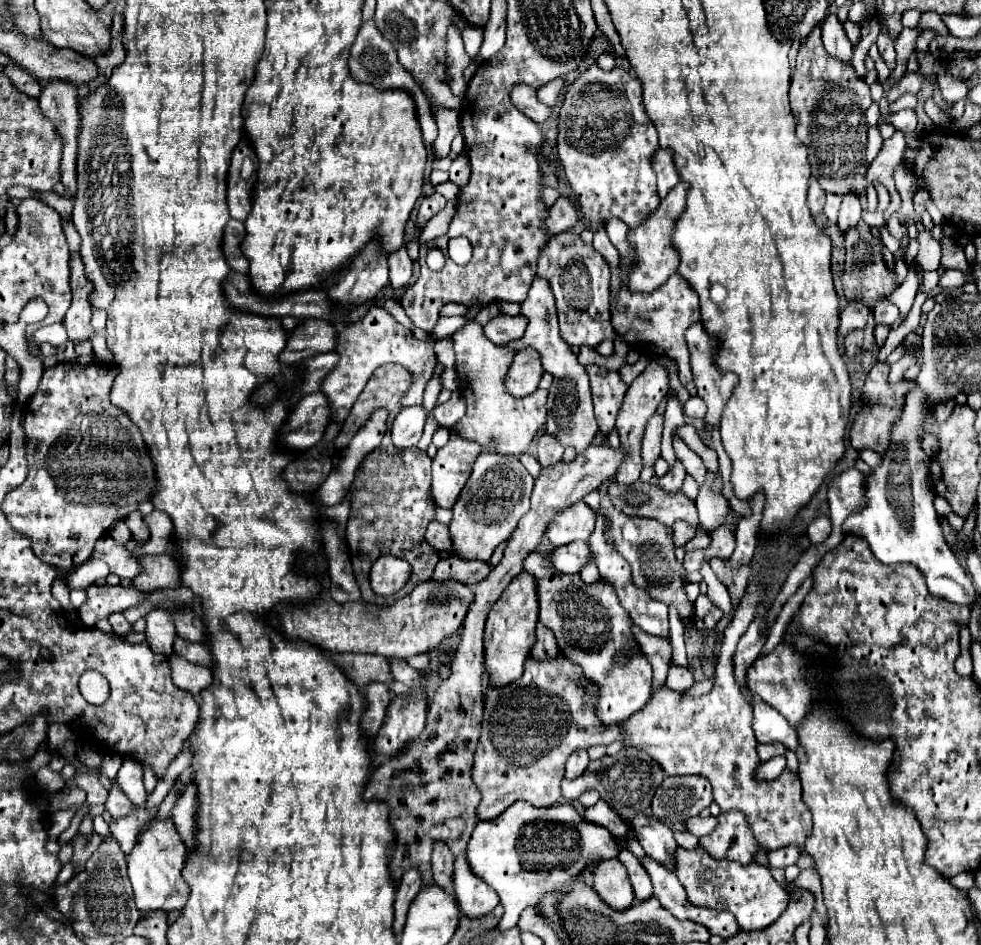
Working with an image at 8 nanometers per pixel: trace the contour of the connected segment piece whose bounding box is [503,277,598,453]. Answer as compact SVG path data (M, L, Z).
M538 277L534 279L534 283L528 291L528 297L522 303L520 313L528 319L526 333L520 339L503 346L516 350L534 347L540 353L544 371L552 373L552 377L554 377L550 395L548 395L546 431L552 433L564 447L574 447L578 453L582 453L586 447L590 447L590 439L594 439L594 431L598 431L590 385L588 385L588 375L586 375L584 367L578 363L572 347L568 343L564 343L558 333L554 295L550 295L550 291L548 291L546 283L542 283L542 279L538 279Z

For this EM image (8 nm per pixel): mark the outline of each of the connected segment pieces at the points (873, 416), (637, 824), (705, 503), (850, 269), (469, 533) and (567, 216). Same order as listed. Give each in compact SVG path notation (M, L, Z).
M876 363L872 367L872 371L868 373L866 377L866 383L864 383L864 391L862 391L862 399L872 399L872 407L870 411L858 411L856 415L856 421L850 429L850 445L854 449L872 449L880 455L886 453L886 449L890 447L892 443L892 435L890 435L890 427L898 421L898 417L902 415L902 407L904 407L904 401L906 401L906 393L910 389L914 389L914 383L904 379L904 381L898 381L898 383L888 383L888 373L890 373L890 367L884 365L884 363Z
M636 815L636 819L632 821L634 833L640 841L640 845L644 847L646 855L652 857L654 861L658 861L660 865L664 865L668 871L676 873L676 841L674 841L674 833L670 831L668 825L664 825L662 821L654 819L654 817L646 817L646 815Z
M706 471L706 481L700 485L700 493L696 497L696 507L700 515L700 527L706 533L716 531L718 527L726 525L726 517L732 511L730 501L722 495L722 475Z
M860 221L856 227L846 231L846 263L844 263L842 283L844 283L844 295L848 301L862 299L864 305L868 307L874 307L876 301L884 299L886 293L892 293L898 287L896 275L890 273L884 265L882 243L872 235L870 227L864 221Z
M484 451L476 459L472 475L452 509L454 519L450 523L450 535L456 547L456 555L464 559L488 561L494 549L512 535L520 517L524 517L530 509L532 487L534 477L524 469L518 457Z
M558 197L556 203L548 209L548 215L542 223L542 229L554 235L554 233L572 229L576 225L576 221L578 221L578 213L576 213L574 203L566 197Z

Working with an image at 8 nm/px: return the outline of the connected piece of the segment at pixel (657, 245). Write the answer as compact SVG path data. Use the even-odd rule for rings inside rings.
M678 183L668 195L666 199L660 201L658 209L648 215L648 219L644 219L638 227L630 229L626 235L626 241L634 247L636 257L634 257L634 265L628 269L626 273L626 285L630 291L634 293L652 293L654 289L658 289L662 283L666 283L666 279L676 273L678 267L678 251L674 251L672 247L672 229L674 229L674 221L678 215L682 215L684 205L686 205L686 193L688 187L686 183Z

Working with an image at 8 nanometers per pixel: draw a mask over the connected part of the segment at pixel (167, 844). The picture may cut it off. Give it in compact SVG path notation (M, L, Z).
M170 817L154 819L148 825L148 829L140 833L136 847L128 855L128 877L134 889L136 905L142 915L146 915L150 909L172 911L176 909L178 903L186 903L186 897L190 897L190 887L182 877L182 867L186 863L186 857L188 857L188 849Z

